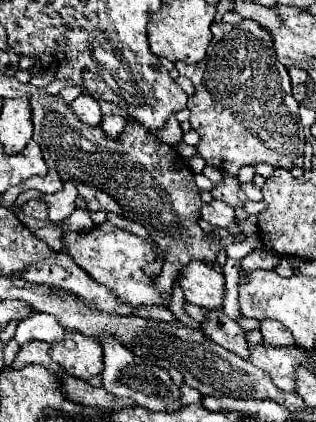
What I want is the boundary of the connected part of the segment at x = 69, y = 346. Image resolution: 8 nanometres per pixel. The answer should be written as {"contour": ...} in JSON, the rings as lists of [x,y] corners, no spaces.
{"contour":[[[69,331],[61,343],[51,345],[49,353],[69,375],[83,381],[89,381],[103,371],[101,343],[81,333]]]}

